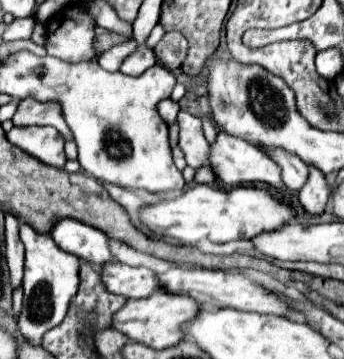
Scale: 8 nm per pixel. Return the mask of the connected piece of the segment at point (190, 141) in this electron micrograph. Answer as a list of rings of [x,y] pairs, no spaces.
[[[180,111],[178,125],[180,125],[180,149],[184,151],[188,165],[200,169],[208,161],[208,149],[210,149],[202,133],[202,121],[186,111]]]

